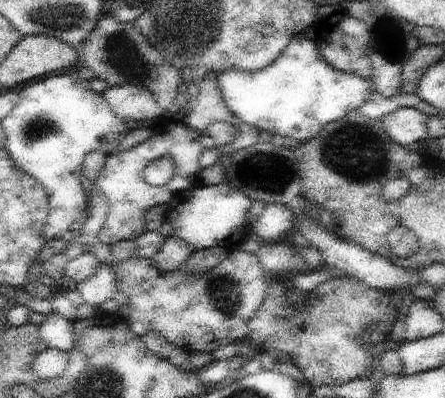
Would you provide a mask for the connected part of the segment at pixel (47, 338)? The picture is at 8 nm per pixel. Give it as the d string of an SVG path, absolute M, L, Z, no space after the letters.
M57 312L48 313L48 317L40 325L40 339L46 347L60 349L69 353L74 347L74 327L72 321Z

